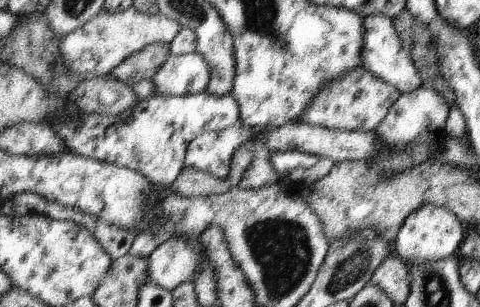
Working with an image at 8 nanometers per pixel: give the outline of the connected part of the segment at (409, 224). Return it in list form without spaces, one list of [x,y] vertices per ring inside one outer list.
[[[425,205],[405,219],[392,244],[392,253],[405,265],[410,263],[418,267],[420,263],[440,261],[440,259],[449,258],[452,253],[456,254],[456,249],[461,247],[460,243],[464,240],[464,229],[452,211],[438,205]]]

